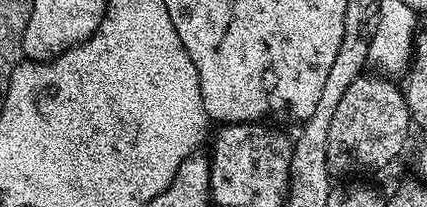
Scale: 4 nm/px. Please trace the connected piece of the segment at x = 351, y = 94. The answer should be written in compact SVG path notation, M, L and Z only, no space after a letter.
M365 73L356 78L342 101L338 101L328 130L328 168L333 176L368 175L390 166L399 157L408 139L410 116L403 90L392 83L395 82L391 78L379 73Z

